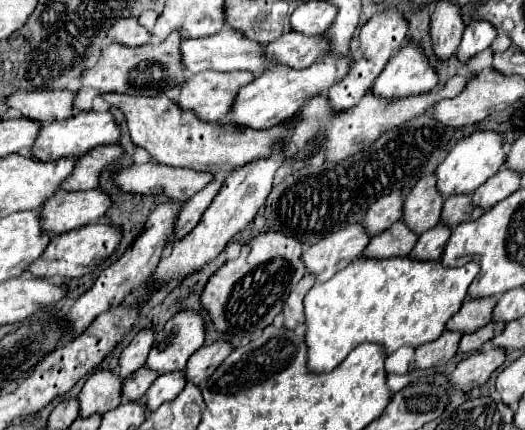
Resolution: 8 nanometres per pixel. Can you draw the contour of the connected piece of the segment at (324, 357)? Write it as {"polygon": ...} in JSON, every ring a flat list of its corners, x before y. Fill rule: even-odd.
{"polygon":[[391,257,391,259,355,259,335,277,325,283,317,283,305,295,305,345,307,345,307,369,311,373,329,373,333,371,357,345,375,343,391,355,399,347,421,347,435,341,443,331,447,319,451,319,465,295,467,287,479,273,477,263,467,263,457,269,445,269,439,261,411,261,409,257]]}

